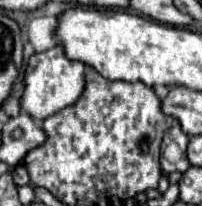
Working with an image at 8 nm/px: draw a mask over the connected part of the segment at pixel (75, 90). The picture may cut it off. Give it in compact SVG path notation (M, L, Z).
M60 45L54 49L48 49L44 53L36 53L30 57L26 67L26 91L22 99L22 109L28 111L34 119L44 121L50 115L56 115L68 105L74 105L86 89L86 73L84 63L70 61L64 57L64 51Z

